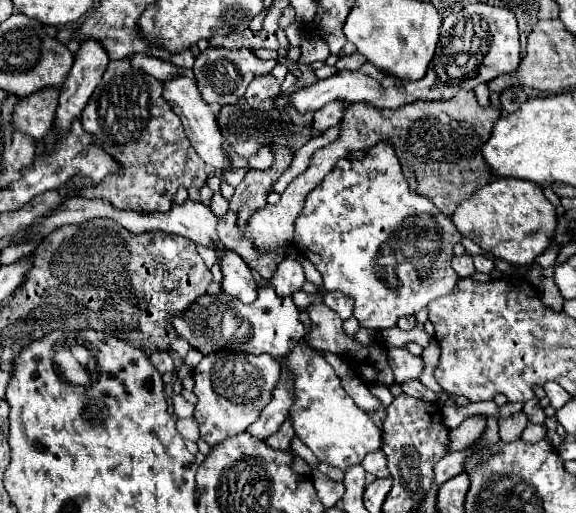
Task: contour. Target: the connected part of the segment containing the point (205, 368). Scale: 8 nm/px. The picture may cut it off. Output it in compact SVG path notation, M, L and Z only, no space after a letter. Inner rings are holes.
M219 350L205 354L199 366L193 370L193 392L197 394L197 406L193 416L199 422L201 438L209 446L215 446L229 436L245 432L273 398L271 392L279 380L279 374L281 366L269 354L255 356L241 350Z

